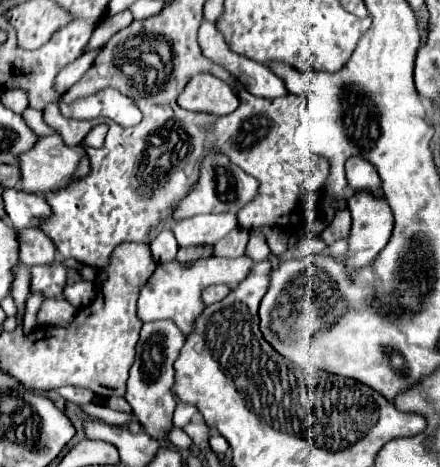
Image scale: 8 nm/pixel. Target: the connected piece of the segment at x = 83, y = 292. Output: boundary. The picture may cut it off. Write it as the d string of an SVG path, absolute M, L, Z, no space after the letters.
M74 283L74 285L66 285L64 287L64 299L76 307L76 309L82 309L86 307L94 297L94 283Z

